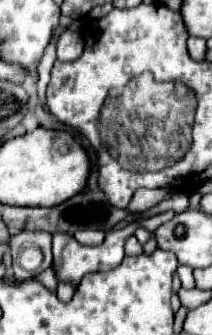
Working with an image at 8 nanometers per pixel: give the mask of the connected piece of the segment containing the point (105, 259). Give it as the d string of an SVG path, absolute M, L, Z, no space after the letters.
M169 210L146 220L128 224L128 226L124 226L124 228L112 230L112 232L106 234L106 240L104 240L100 246L94 246L94 248L78 244L78 242L76 242L72 236L68 236L68 234L54 234L54 240L52 240L52 254L54 254L52 268L54 268L54 272L56 272L58 282L78 286L80 280L82 280L82 276L86 276L88 272L94 272L94 270L110 270L110 268L118 266L118 262L122 262L122 258L124 258L124 240L126 240L126 236L134 234L134 230L140 226L152 233L158 226L171 220L175 214L173 210Z

